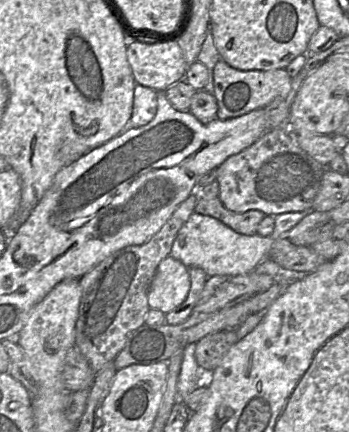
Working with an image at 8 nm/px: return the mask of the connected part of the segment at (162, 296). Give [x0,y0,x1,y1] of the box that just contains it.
[147,256,189,314]

